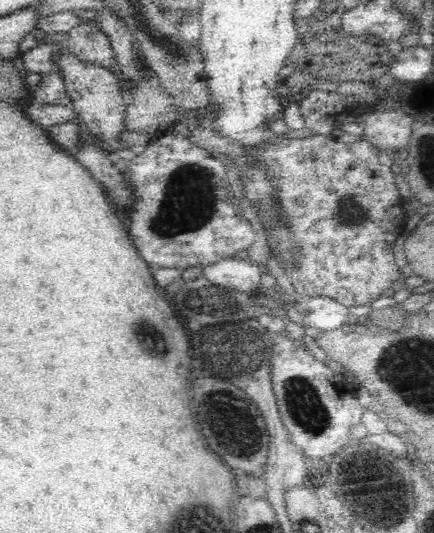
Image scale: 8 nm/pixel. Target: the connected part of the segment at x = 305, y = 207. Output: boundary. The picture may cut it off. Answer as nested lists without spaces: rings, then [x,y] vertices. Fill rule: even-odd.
[[[314,134],[304,138],[281,137],[272,146],[266,144],[266,150],[258,156],[272,167],[274,174],[277,173],[280,196],[289,208],[286,214],[295,218],[295,232],[304,245],[306,260],[303,270],[290,274],[300,296],[320,294],[346,306],[358,307],[374,302],[384,294],[398,292],[405,266],[399,251],[399,234],[407,219],[402,212],[406,198],[392,169],[380,164],[376,155],[376,148],[366,139],[346,144],[332,137]],[[350,160],[352,176],[346,176],[344,172],[346,168],[350,172]]]

